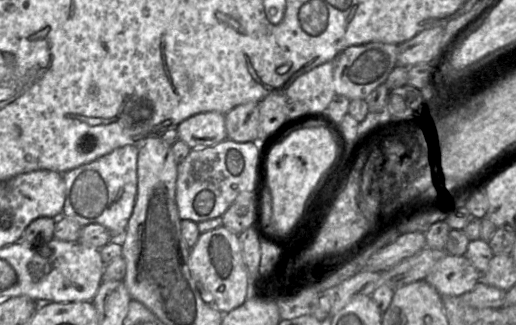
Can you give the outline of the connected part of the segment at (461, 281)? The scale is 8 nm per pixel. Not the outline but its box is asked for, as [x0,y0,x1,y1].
[425,254,482,296]

